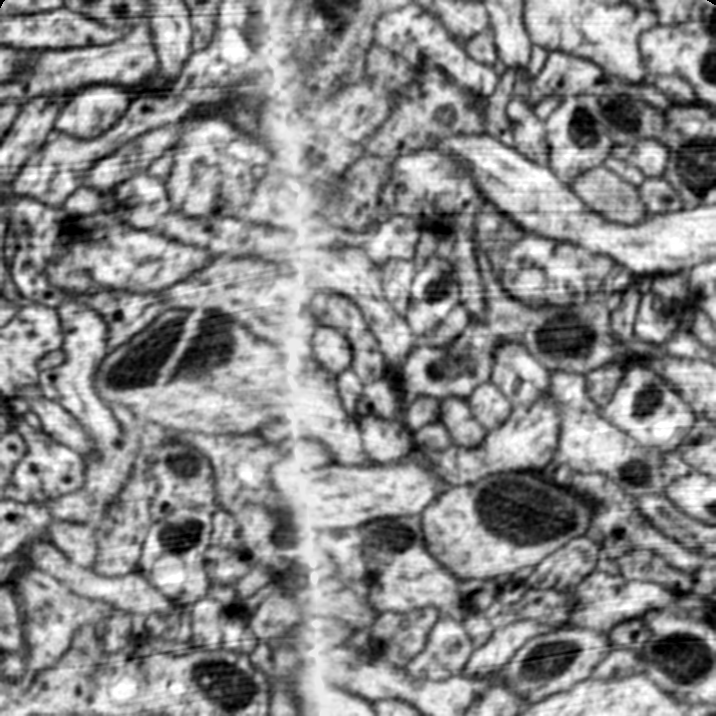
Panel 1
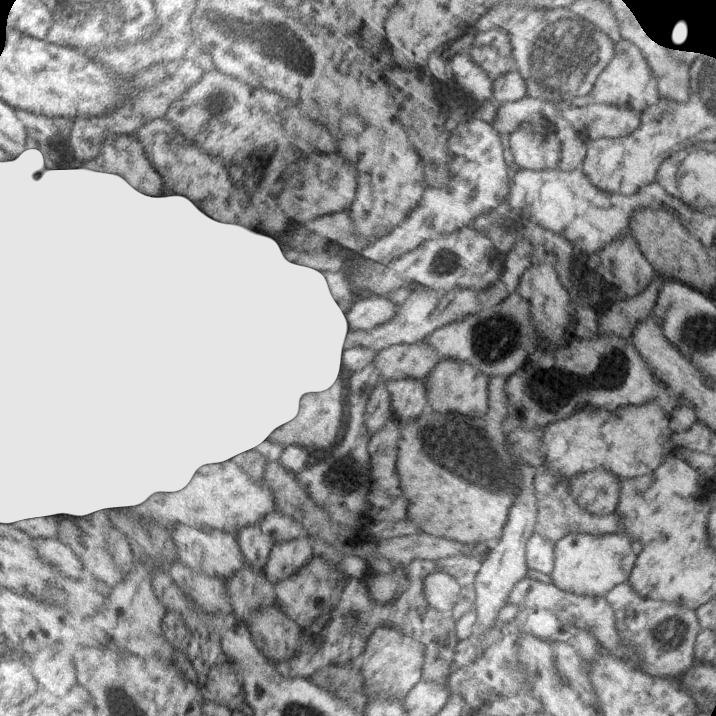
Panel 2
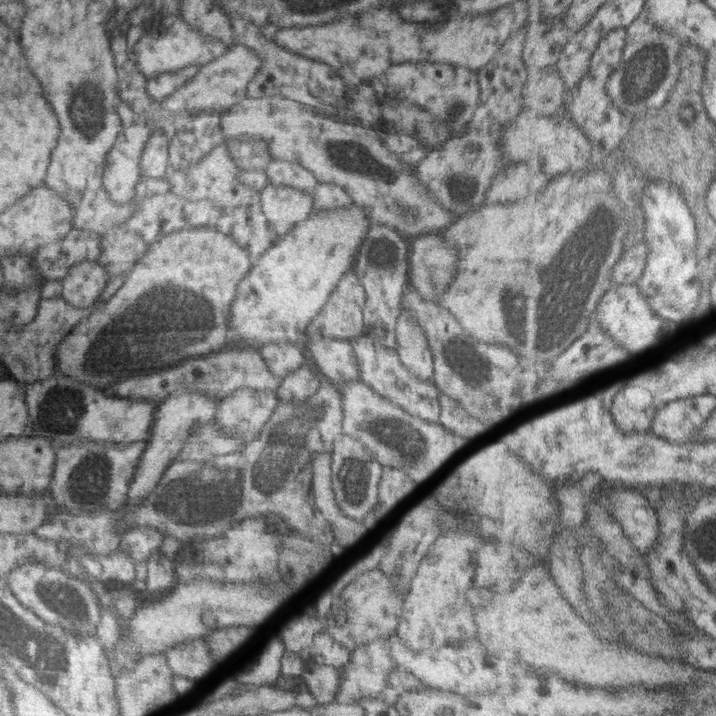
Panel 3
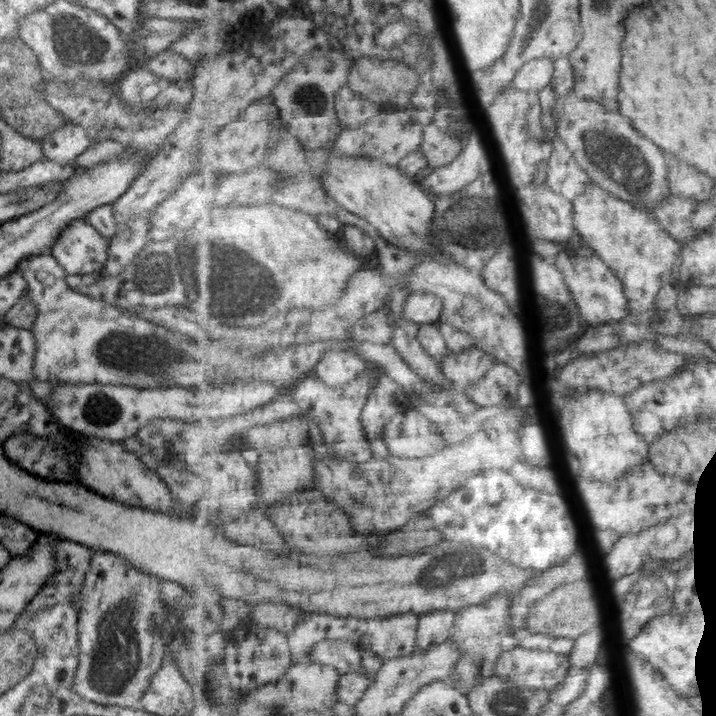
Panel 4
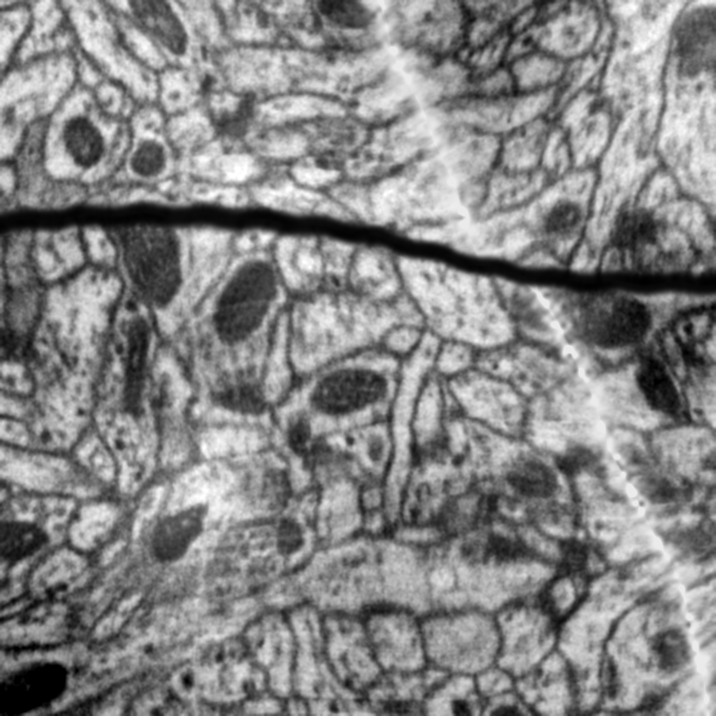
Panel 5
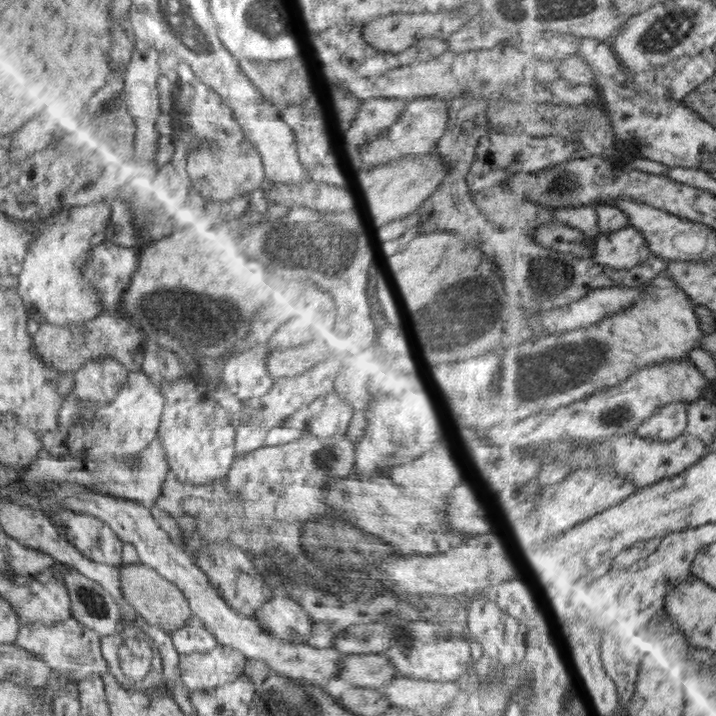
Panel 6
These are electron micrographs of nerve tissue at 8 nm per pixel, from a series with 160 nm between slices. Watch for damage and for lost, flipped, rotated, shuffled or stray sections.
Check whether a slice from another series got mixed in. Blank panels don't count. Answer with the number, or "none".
none

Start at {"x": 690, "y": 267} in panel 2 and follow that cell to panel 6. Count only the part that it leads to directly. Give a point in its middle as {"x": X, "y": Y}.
{"x": 161, "y": 605}

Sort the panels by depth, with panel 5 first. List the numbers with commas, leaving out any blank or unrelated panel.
5, 3, 1, 4, 6, 2

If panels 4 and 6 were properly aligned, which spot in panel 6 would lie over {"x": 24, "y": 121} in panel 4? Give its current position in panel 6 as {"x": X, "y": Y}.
{"x": 707, "y": 128}

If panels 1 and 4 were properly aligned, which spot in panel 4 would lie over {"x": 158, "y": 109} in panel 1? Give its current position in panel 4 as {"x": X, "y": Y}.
{"x": 72, "y": 479}

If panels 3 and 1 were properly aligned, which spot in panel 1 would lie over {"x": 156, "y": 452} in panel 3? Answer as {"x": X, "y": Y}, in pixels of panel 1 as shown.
{"x": 588, "y": 399}

